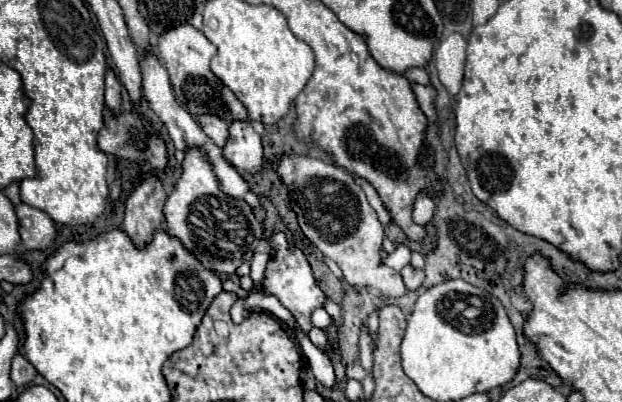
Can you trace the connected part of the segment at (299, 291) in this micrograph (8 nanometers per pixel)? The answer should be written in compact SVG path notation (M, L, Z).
M274 232L272 236L266 238L266 242L270 246L270 260L268 260L268 266L266 266L266 272L264 272L262 290L264 290L264 294L276 296L292 312L292 316L296 318L300 330L304 330L304 334L308 334L310 328L312 328L310 314L312 314L312 310L324 306L326 294L316 284L314 274L312 274L312 268L310 268L310 262L304 256L304 252L300 248L296 248L286 238L284 232Z

